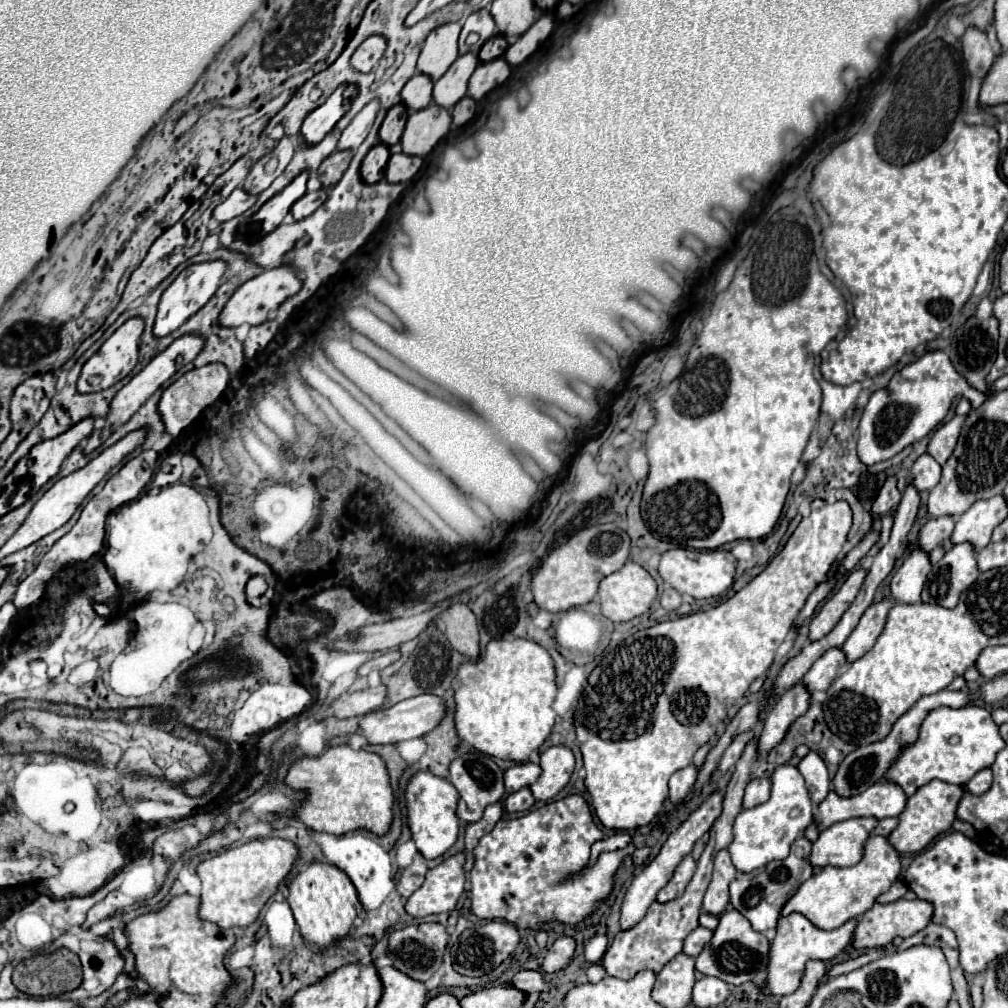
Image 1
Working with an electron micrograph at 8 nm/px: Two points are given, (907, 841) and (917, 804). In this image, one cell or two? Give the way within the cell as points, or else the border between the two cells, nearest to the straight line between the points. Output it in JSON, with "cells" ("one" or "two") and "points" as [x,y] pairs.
{"cells":"one","points":[[905,824]]}

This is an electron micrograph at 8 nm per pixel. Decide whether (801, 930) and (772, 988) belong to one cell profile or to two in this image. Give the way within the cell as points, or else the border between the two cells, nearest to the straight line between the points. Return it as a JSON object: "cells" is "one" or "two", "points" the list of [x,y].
{"cells":"one","points":[[781,957]]}

